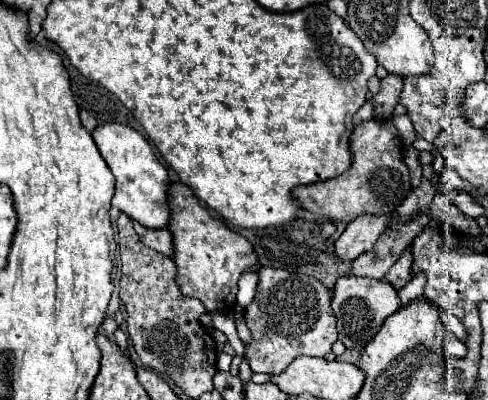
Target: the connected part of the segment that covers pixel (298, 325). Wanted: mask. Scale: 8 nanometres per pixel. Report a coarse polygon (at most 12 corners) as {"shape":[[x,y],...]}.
{"shape":[[259,267],[245,307],[251,371],[277,375],[337,341],[331,291]]}

